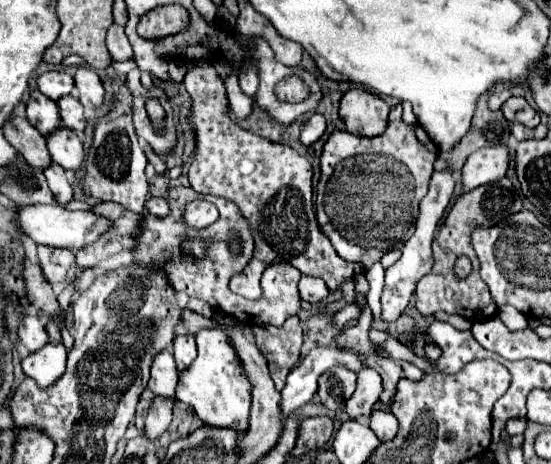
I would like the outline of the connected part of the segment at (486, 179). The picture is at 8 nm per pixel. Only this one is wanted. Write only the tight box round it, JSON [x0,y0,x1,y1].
[462,145,510,189]

